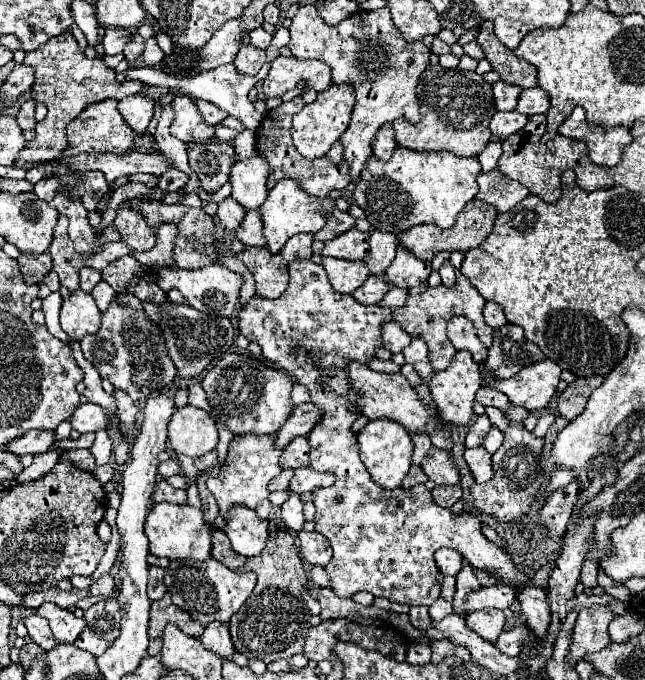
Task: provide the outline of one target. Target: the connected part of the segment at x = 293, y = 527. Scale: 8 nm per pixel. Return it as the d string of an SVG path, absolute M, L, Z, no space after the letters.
M290 491L290 497L282 503L282 519L290 531L302 531L304 525L302 509L304 509L304 501L300 499L298 493Z

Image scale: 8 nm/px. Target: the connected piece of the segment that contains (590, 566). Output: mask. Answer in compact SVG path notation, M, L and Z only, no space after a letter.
M586 559L583 563L580 571L580 581L585 585L585 587L593 588L598 585L598 567L599 564L594 559Z

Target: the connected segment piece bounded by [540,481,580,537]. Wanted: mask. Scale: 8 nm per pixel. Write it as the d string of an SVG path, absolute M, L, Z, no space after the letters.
M572 481L570 485L556 489L548 497L546 505L542 507L540 521L542 521L542 525L546 525L546 529L550 531L552 537L564 535L564 529L572 517L574 505L576 505L578 489L580 489L580 485L576 485L576 481Z

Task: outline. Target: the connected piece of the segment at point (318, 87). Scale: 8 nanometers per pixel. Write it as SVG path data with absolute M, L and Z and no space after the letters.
M276 57L270 65L266 79L262 81L262 91L266 97L282 97L286 91L294 89L300 81L306 81L308 85L314 87L316 93L322 93L332 85L330 67L322 61Z

